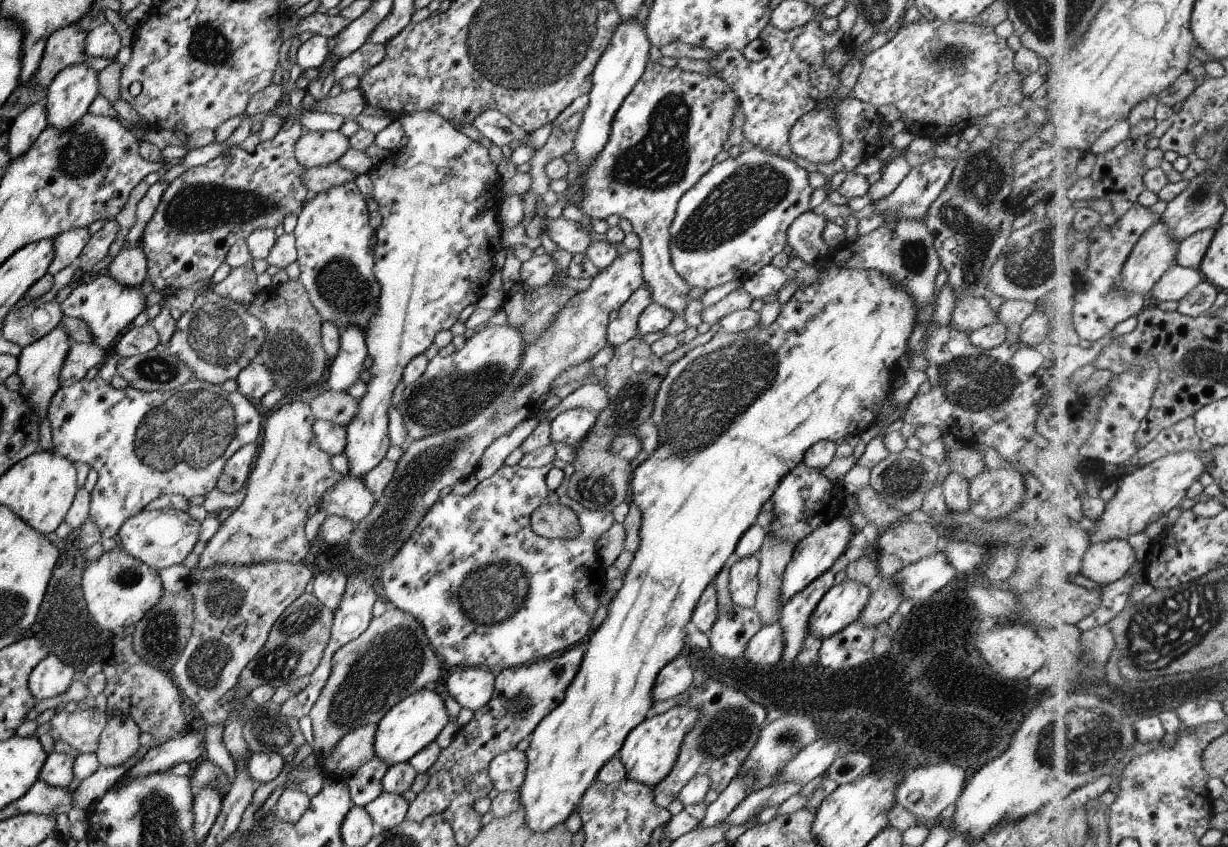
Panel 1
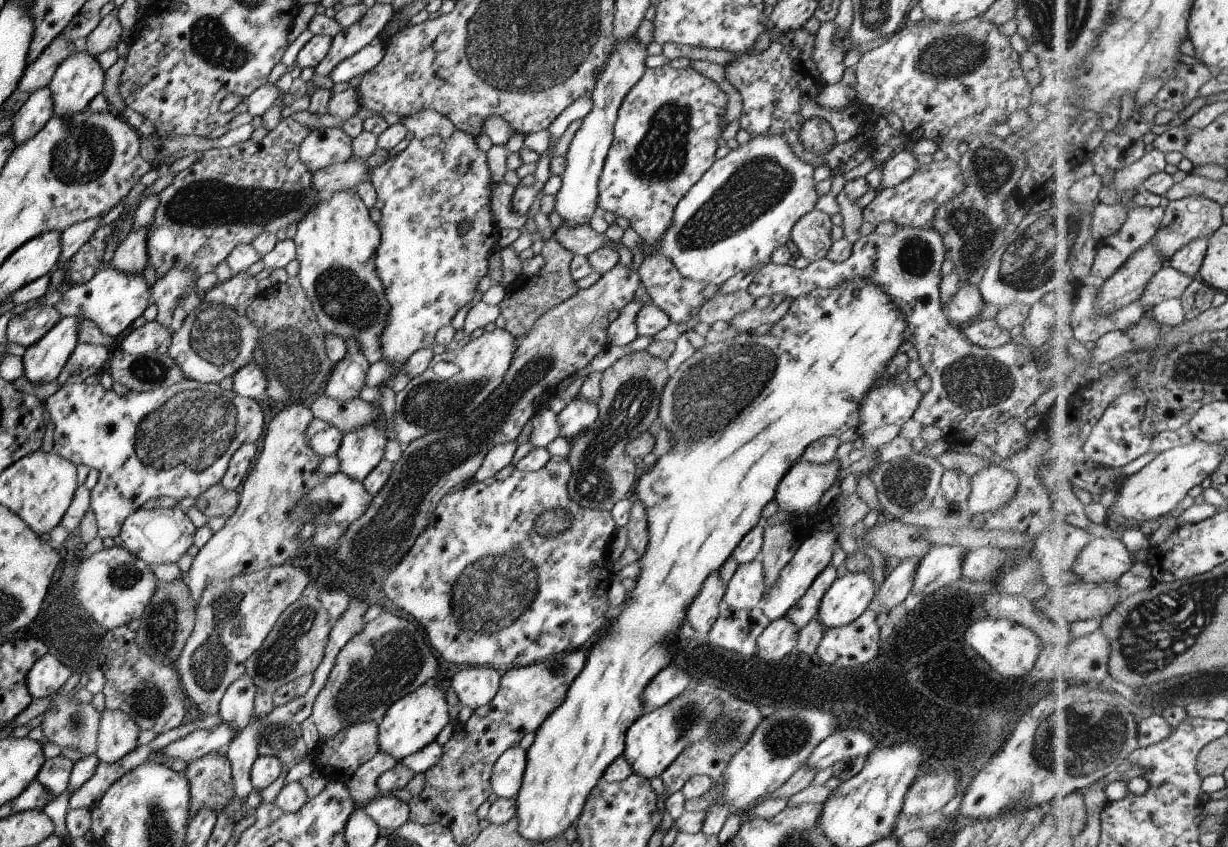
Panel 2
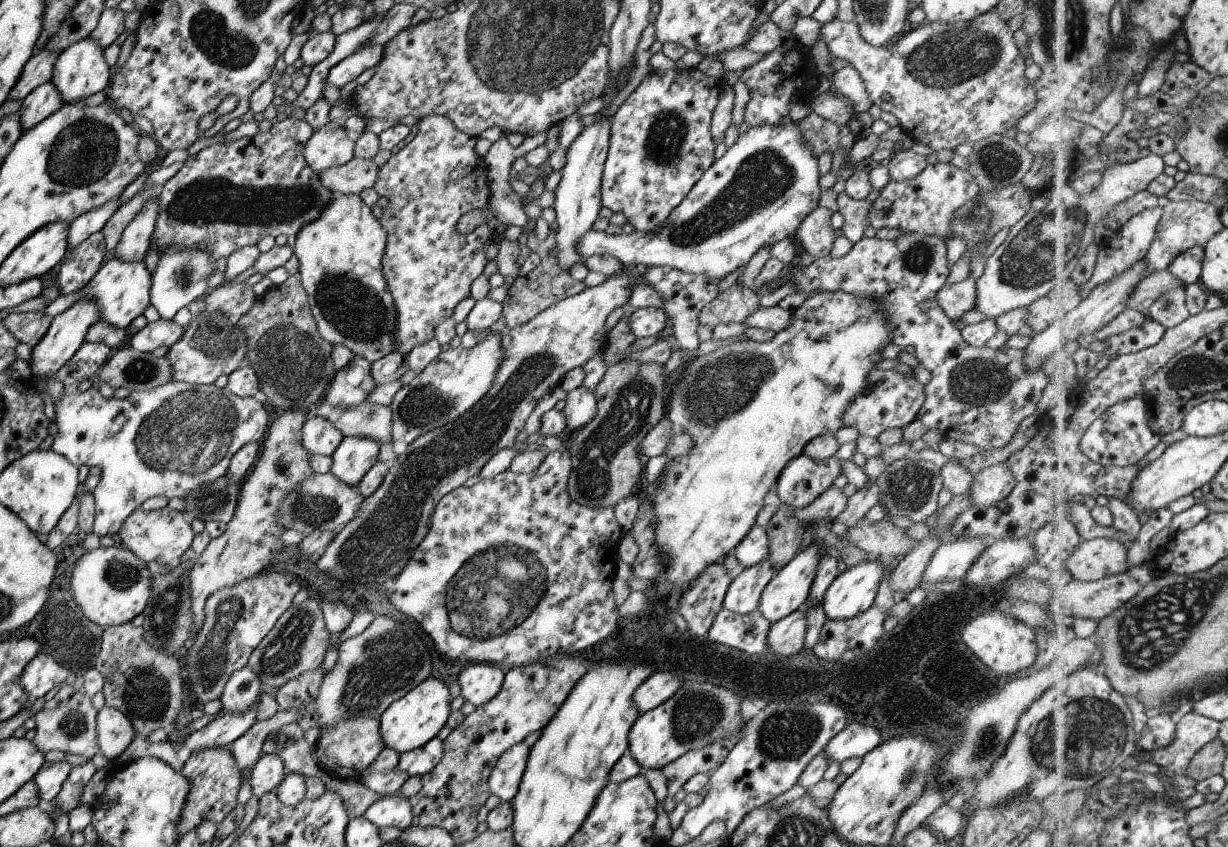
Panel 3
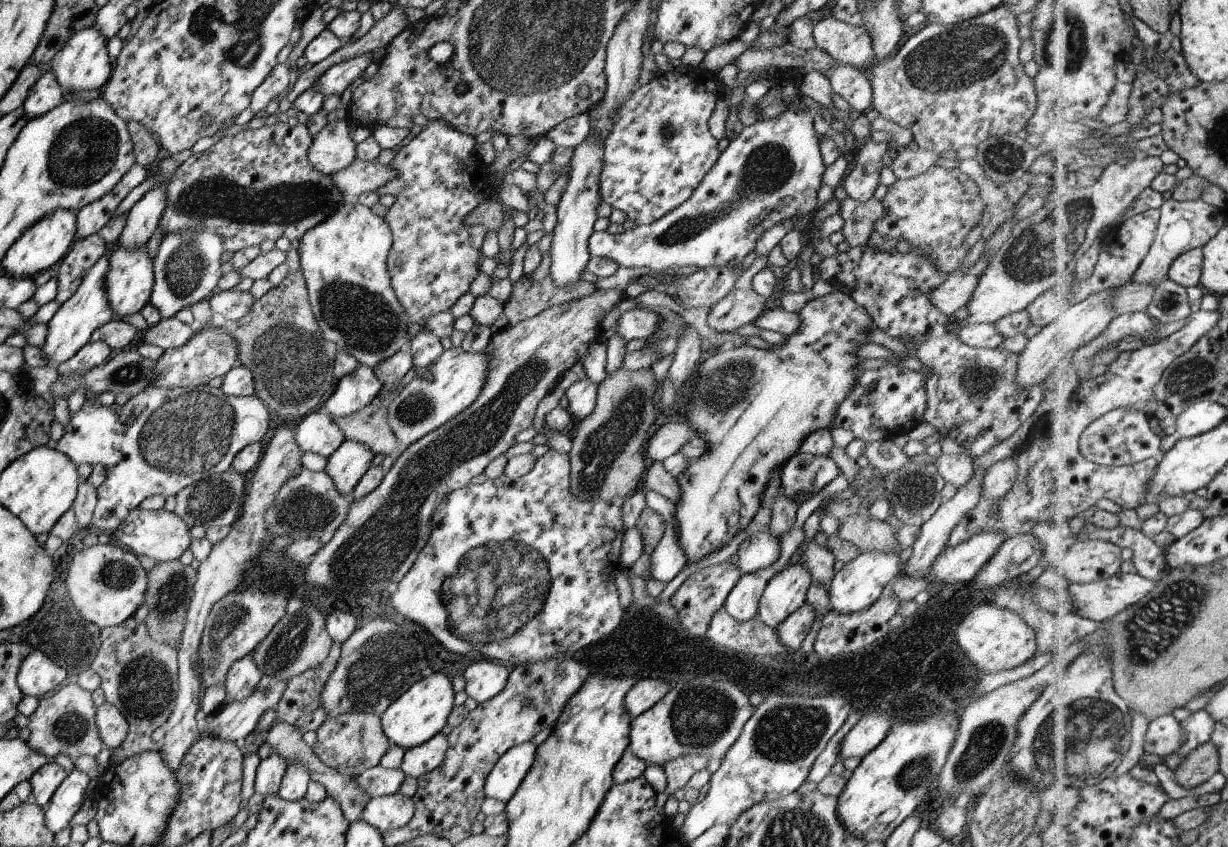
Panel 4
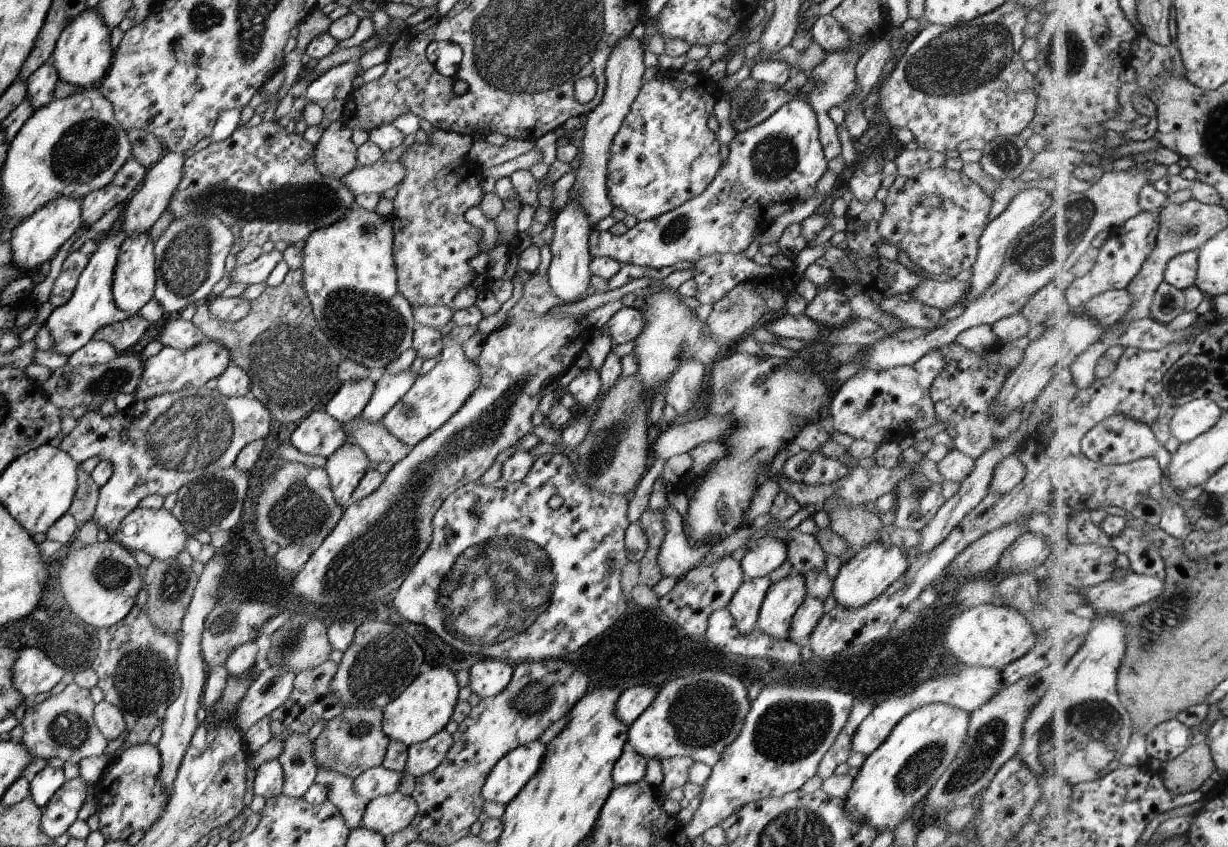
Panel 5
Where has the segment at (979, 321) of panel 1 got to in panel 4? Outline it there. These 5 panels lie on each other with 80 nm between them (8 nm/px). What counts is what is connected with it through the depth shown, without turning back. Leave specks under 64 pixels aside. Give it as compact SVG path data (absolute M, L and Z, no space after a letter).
M960 272L953 273L929 292L929 302L941 314L951 318L953 312L969 302L969 298L976 288L977 280L978 277L975 276L966 276Z

